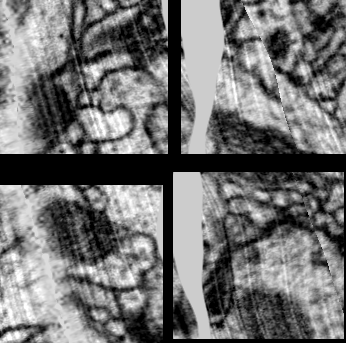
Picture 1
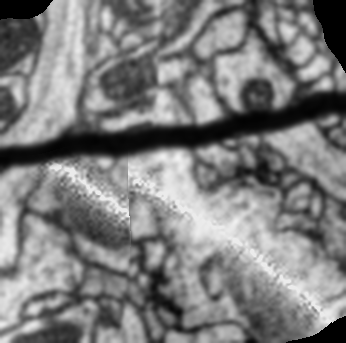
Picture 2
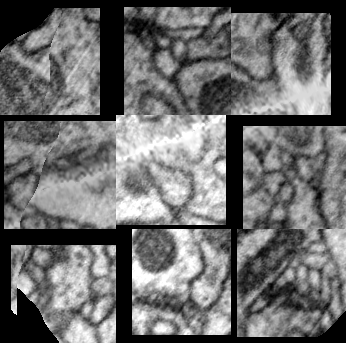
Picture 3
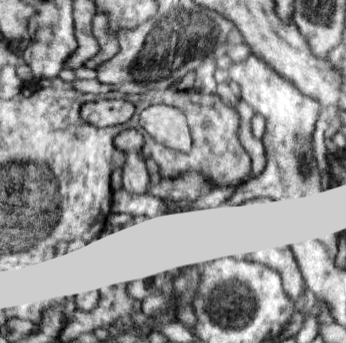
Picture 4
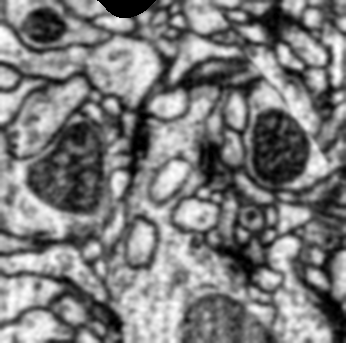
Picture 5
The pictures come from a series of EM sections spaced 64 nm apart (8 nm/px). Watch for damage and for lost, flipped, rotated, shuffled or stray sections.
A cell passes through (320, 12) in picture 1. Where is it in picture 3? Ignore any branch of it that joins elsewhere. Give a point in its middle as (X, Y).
(142, 315)

